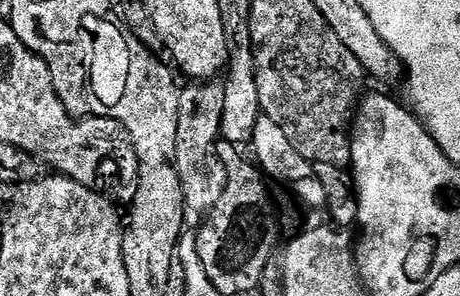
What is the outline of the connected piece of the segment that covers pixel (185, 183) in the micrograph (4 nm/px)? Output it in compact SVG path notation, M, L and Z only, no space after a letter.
M192 81L180 87L178 101L178 141L176 142L176 172L180 178L182 197L184 198L184 221L189 228L199 228L212 214L212 207L220 201L222 193L228 190L229 174L223 161L216 155L216 144L221 141L220 126L222 125L222 100L226 98L223 82Z

